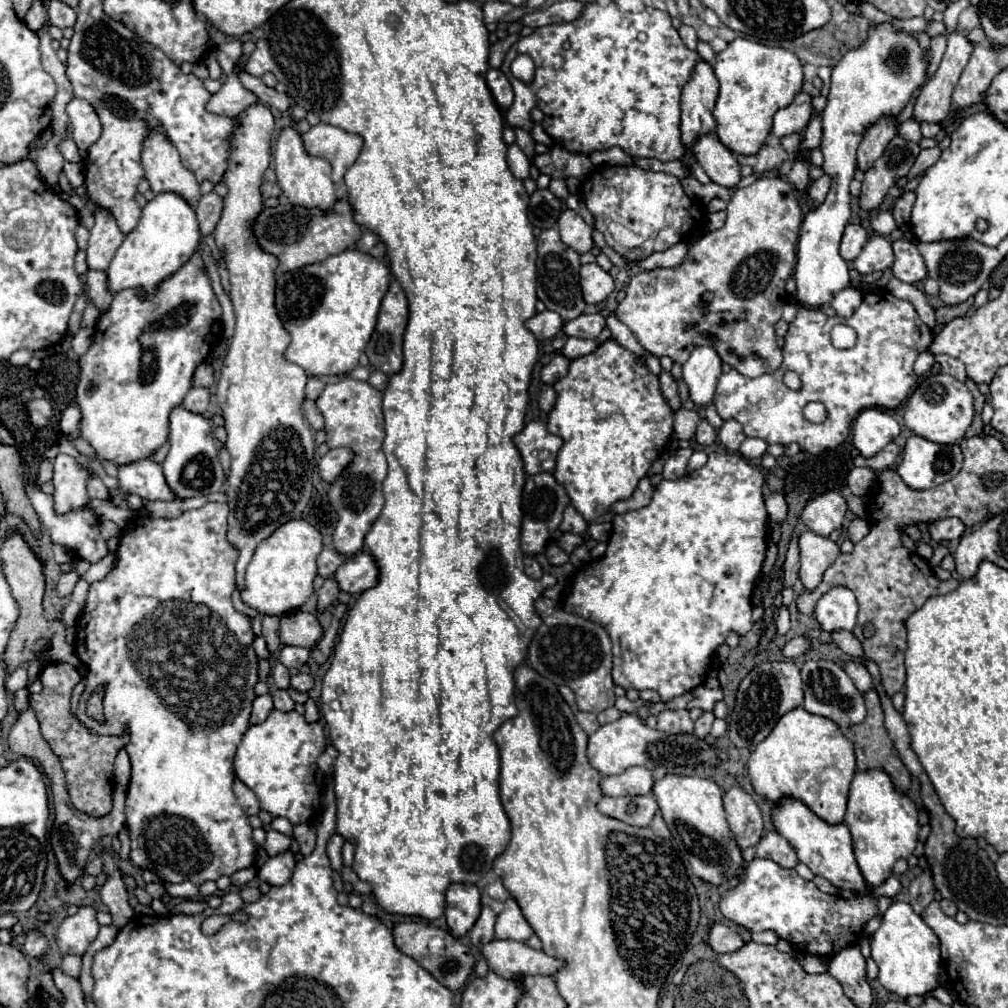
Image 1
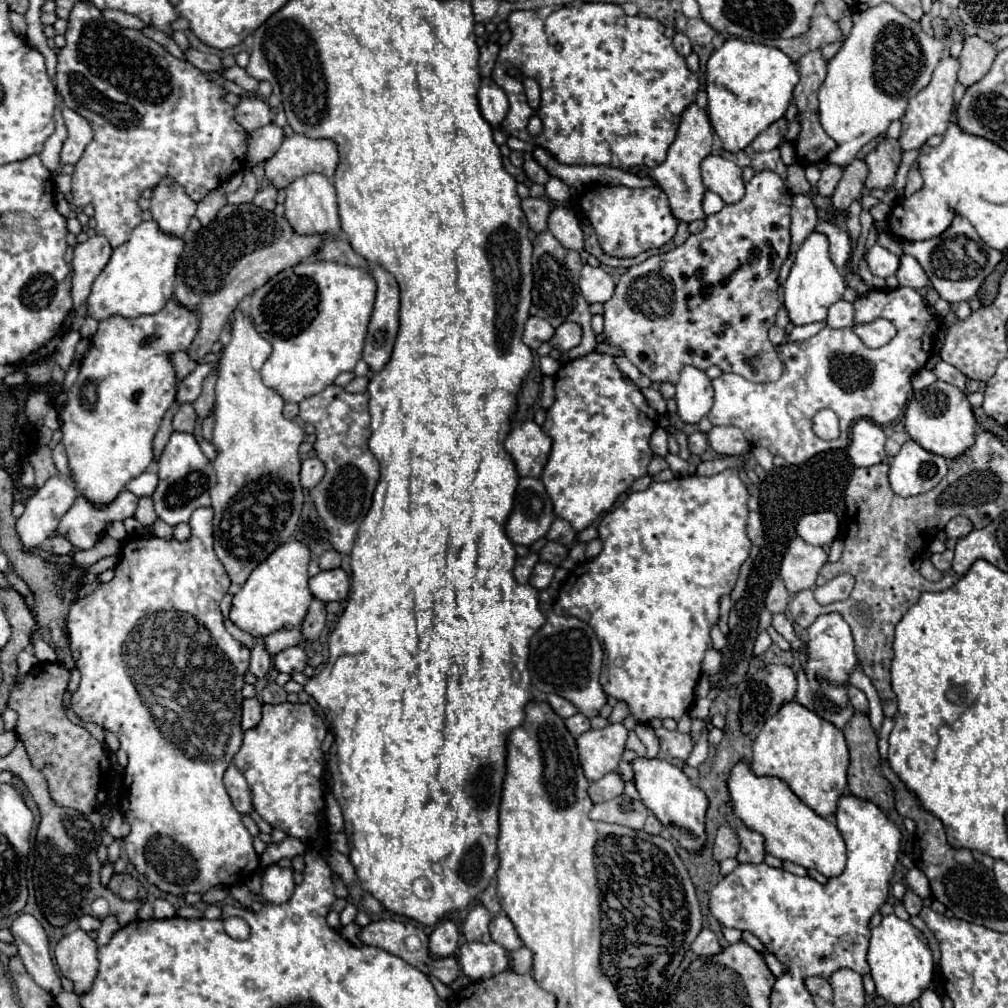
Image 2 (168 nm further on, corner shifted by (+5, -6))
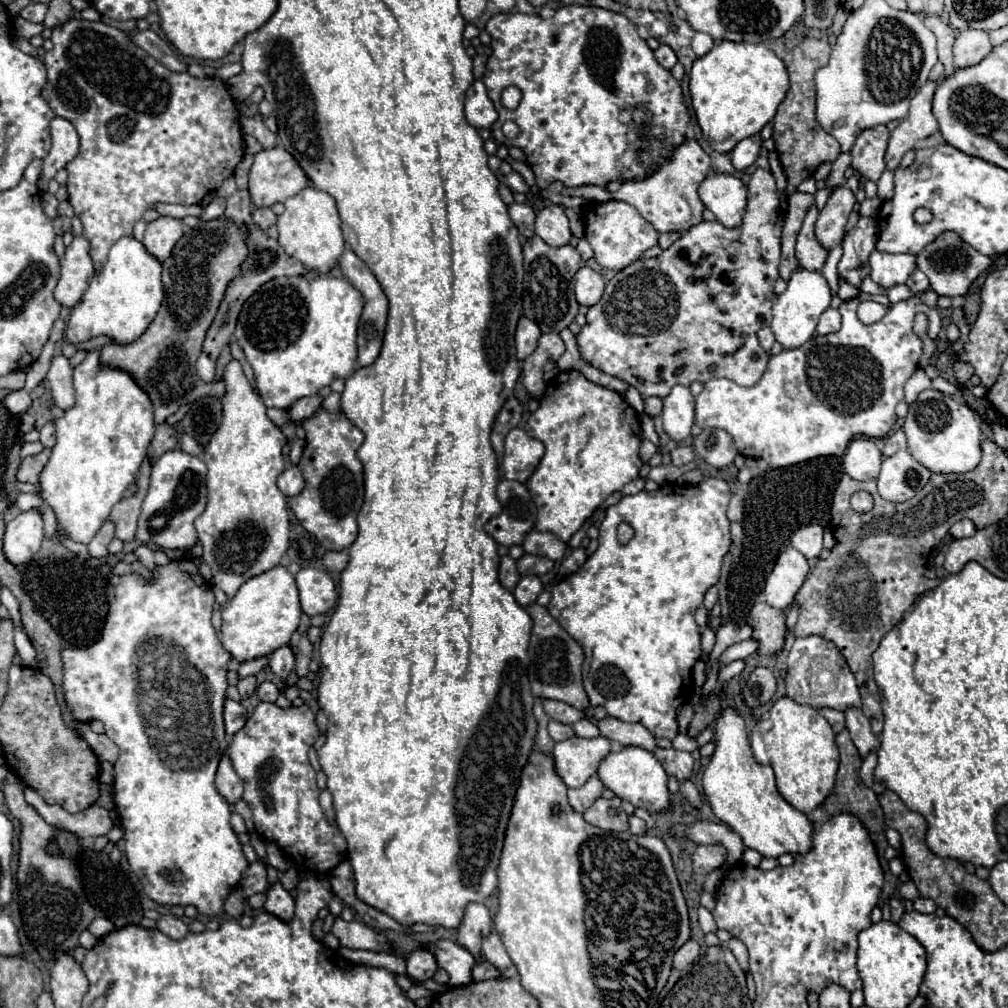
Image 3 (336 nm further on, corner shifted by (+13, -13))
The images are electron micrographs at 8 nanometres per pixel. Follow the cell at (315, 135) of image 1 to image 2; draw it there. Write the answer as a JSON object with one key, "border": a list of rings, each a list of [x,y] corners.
{"border":[[[292,135],[292,137],[286,137],[278,153],[266,161],[266,175],[274,187],[284,189],[292,179],[312,171],[322,173],[328,179],[334,179],[338,163],[340,163],[340,153],[338,153],[338,145],[332,139],[312,139],[308,135]]]}

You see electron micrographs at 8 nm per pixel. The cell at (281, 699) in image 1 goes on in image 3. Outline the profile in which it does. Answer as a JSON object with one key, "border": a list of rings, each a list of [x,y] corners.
{"border":[[[262,682],[262,684],[258,684],[258,690],[256,690],[256,694],[258,694],[258,698],[262,700],[262,702],[276,702],[276,698],[280,696],[280,690],[278,690],[278,686],[274,684],[274,682]]]}

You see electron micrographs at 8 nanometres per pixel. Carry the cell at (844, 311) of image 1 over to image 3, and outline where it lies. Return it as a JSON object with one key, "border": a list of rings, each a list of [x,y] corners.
{"border":[[[828,308],[828,310],[824,310],[822,312],[822,316],[820,316],[820,320],[818,320],[818,328],[816,328],[816,332],[818,334],[832,334],[832,332],[836,332],[836,330],[840,330],[840,312],[838,310],[834,310],[834,308]]]}

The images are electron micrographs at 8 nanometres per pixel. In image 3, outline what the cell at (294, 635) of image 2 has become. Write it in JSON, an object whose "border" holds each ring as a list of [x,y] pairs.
{"border":[[[256,658],[256,660],[248,660],[248,662],[242,662],[240,668],[238,668],[238,674],[240,678],[246,678],[246,676],[256,676],[264,666],[268,664],[268,658]]]}

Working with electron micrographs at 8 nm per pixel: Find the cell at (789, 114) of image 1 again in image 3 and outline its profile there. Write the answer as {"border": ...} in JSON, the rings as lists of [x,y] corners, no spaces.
{"border":[[[750,136],[750,138],[744,138],[742,142],[738,142],[738,146],[730,152],[730,160],[732,160],[732,166],[736,170],[744,170],[748,168],[750,164],[754,164],[754,160],[758,158],[758,152],[760,152],[760,146],[762,146],[762,140],[760,136]]]}

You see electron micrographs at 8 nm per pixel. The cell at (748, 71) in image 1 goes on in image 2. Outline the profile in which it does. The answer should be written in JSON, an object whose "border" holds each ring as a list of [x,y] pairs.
{"border":[[[726,39],[706,65],[708,117],[714,133],[730,153],[746,149],[770,123],[780,119],[798,83],[796,65],[776,47],[748,43],[742,39]]]}

